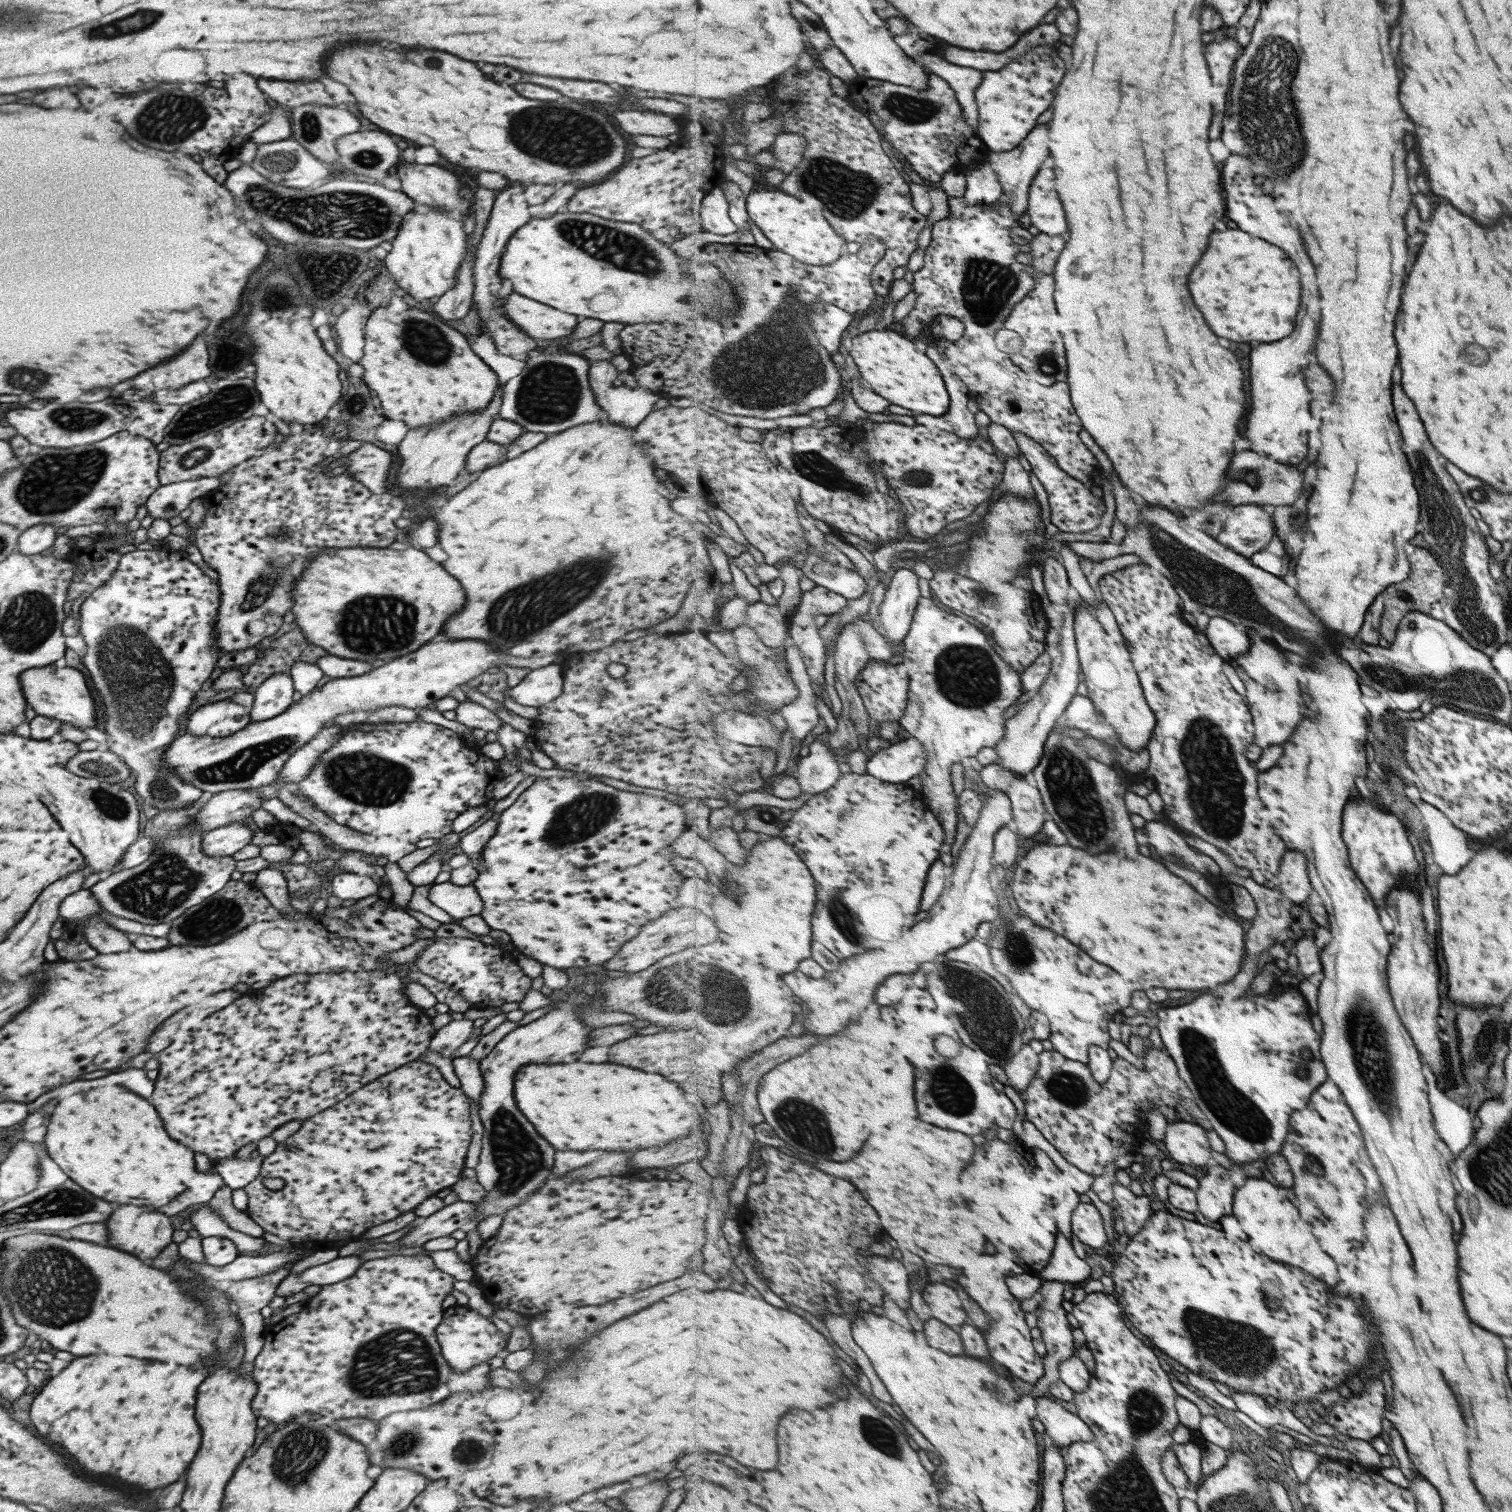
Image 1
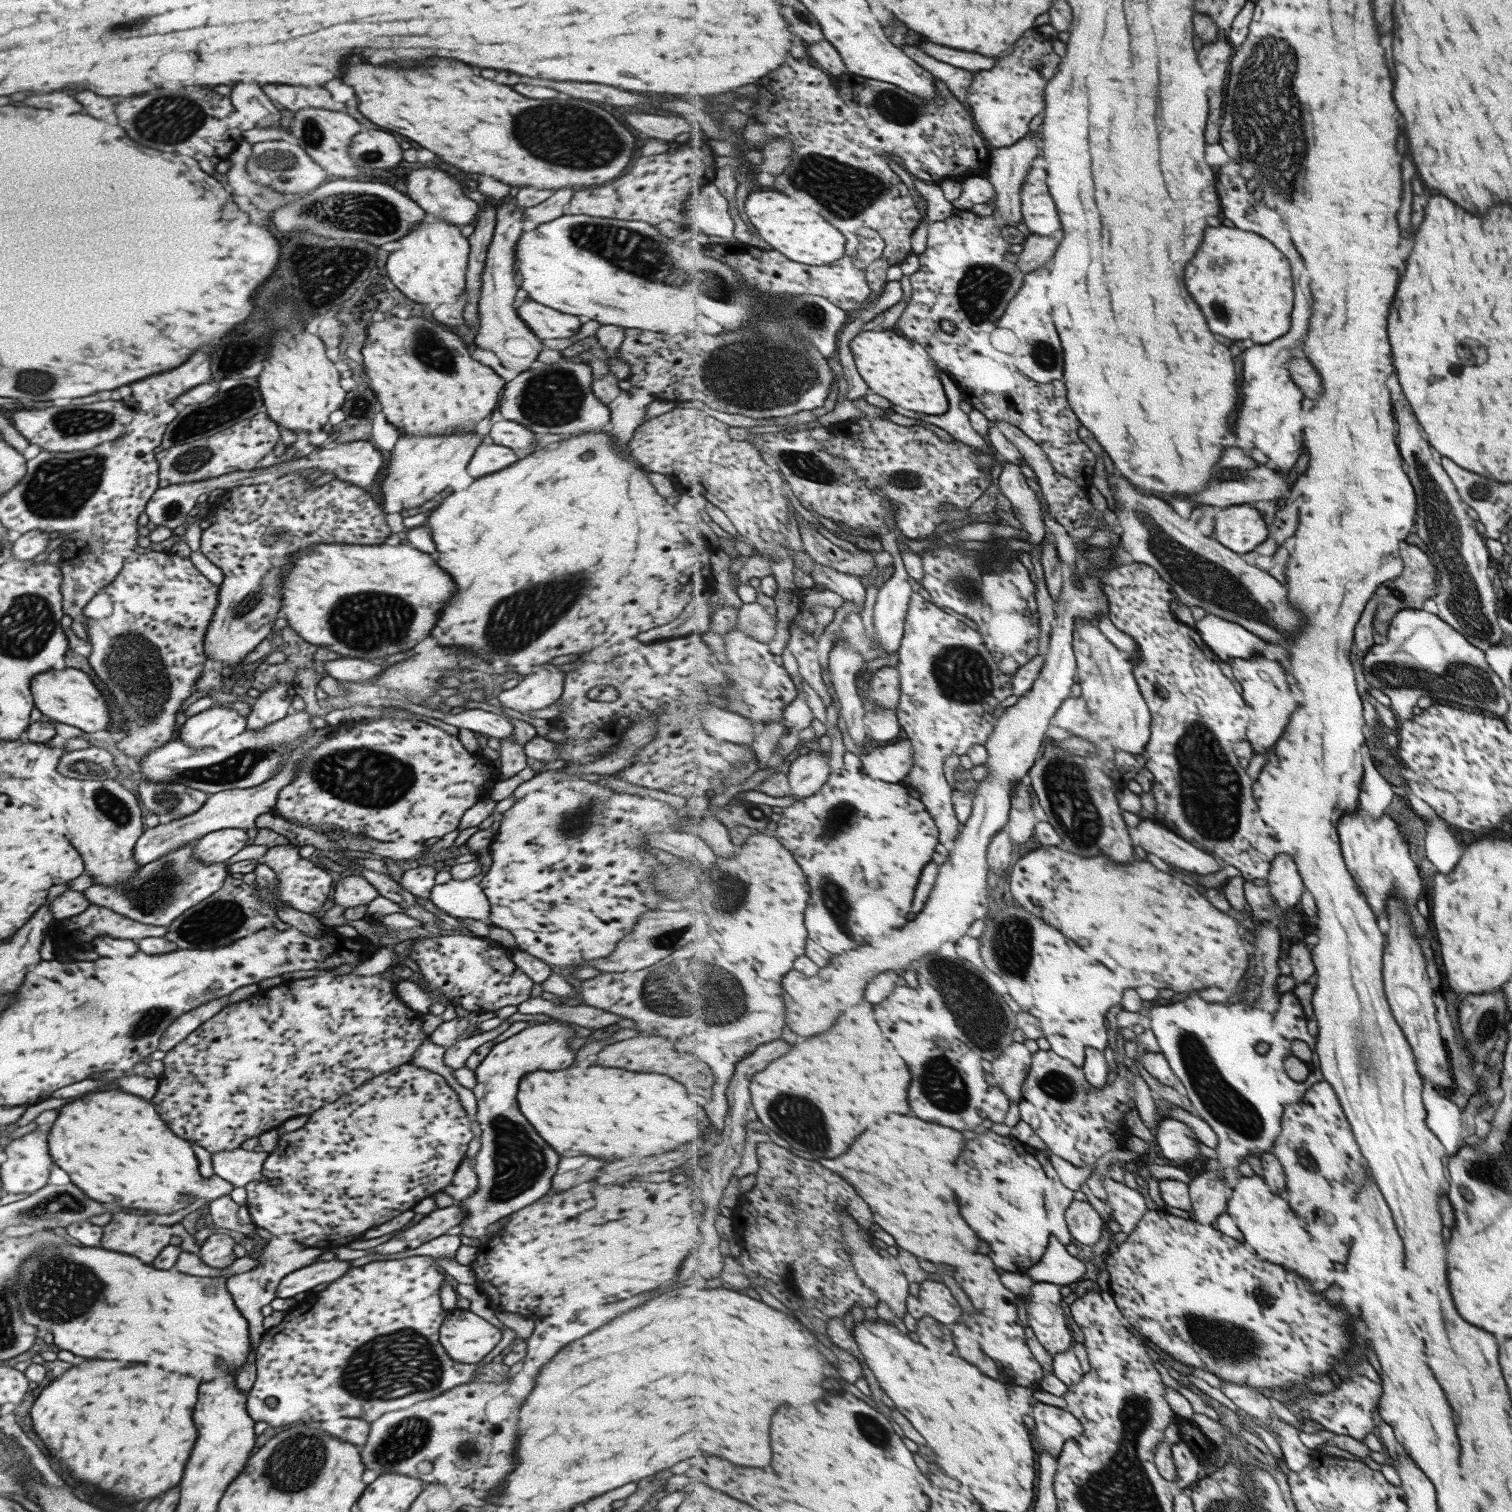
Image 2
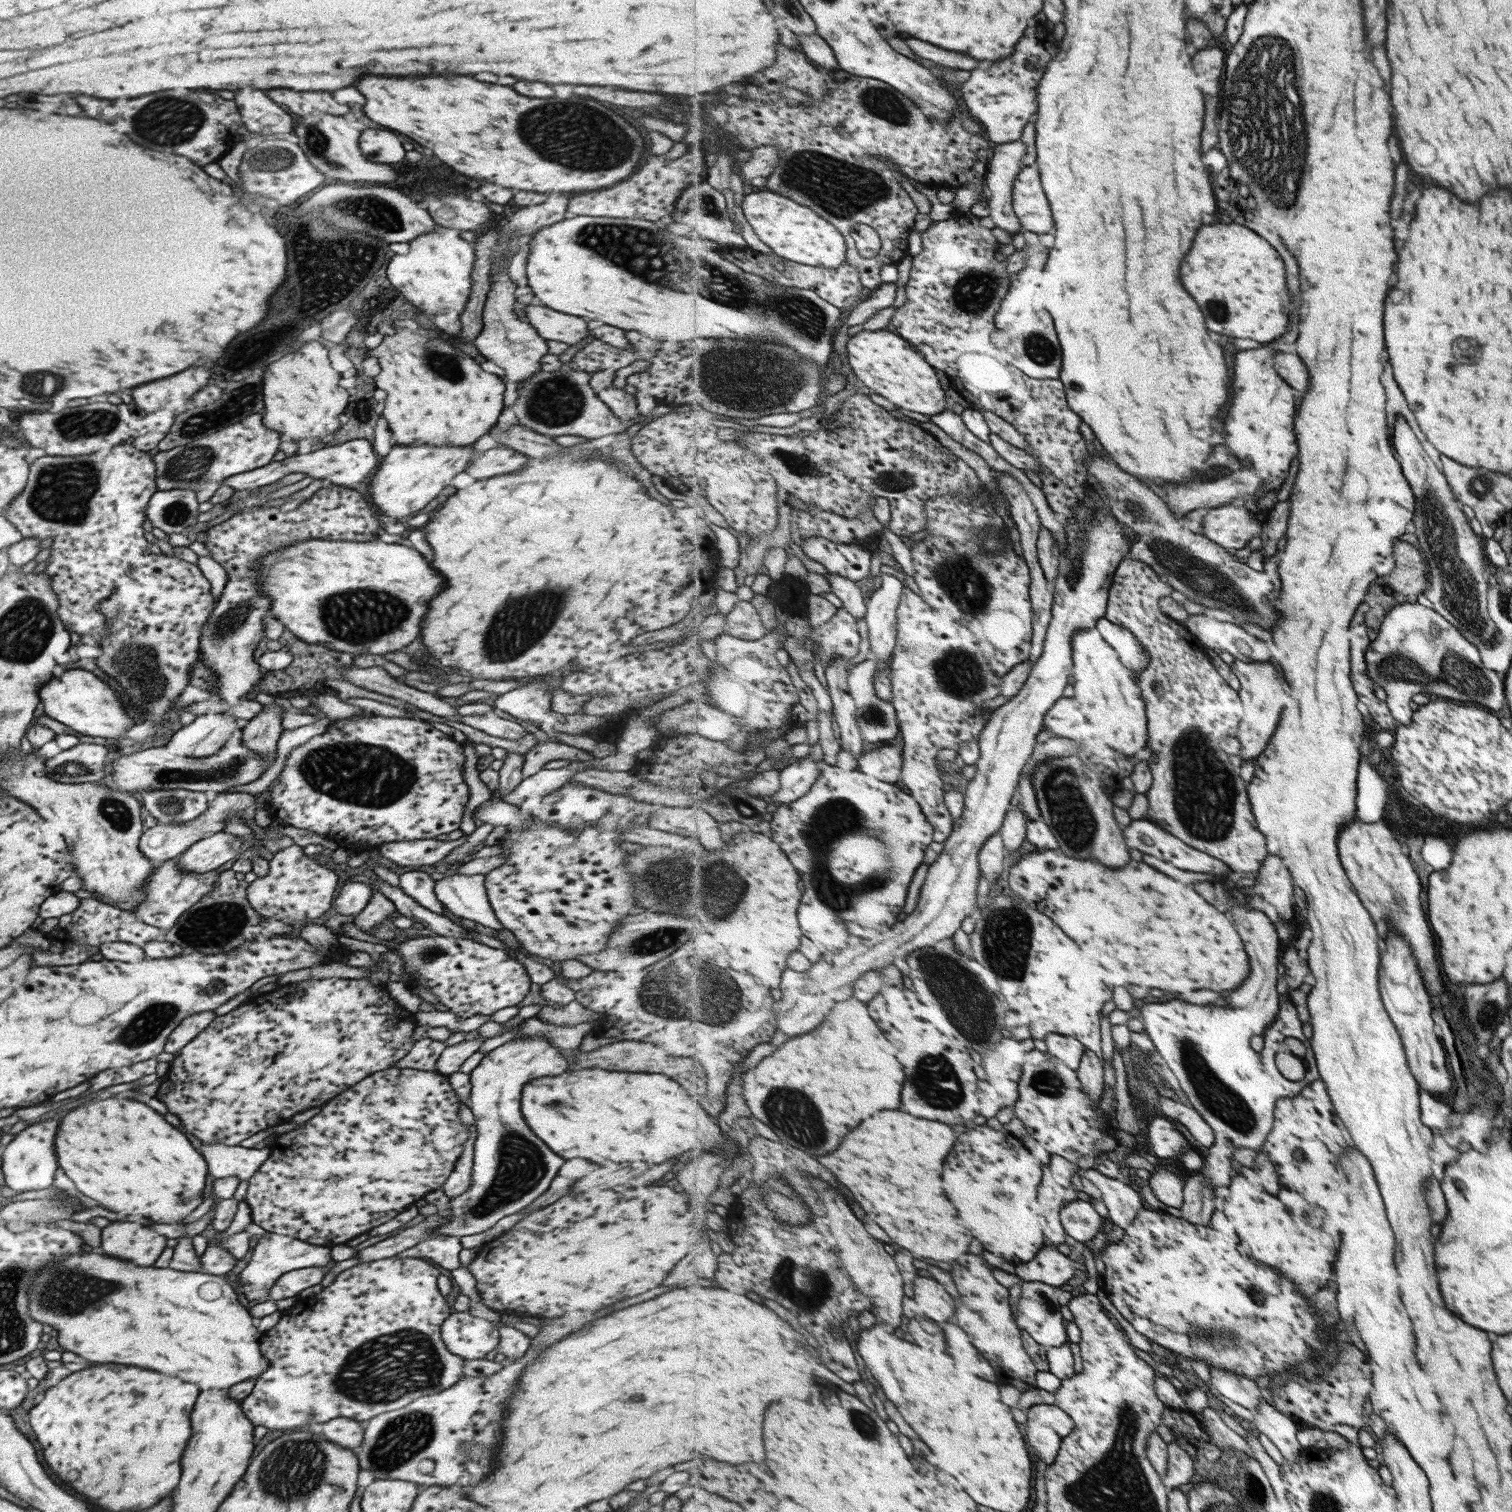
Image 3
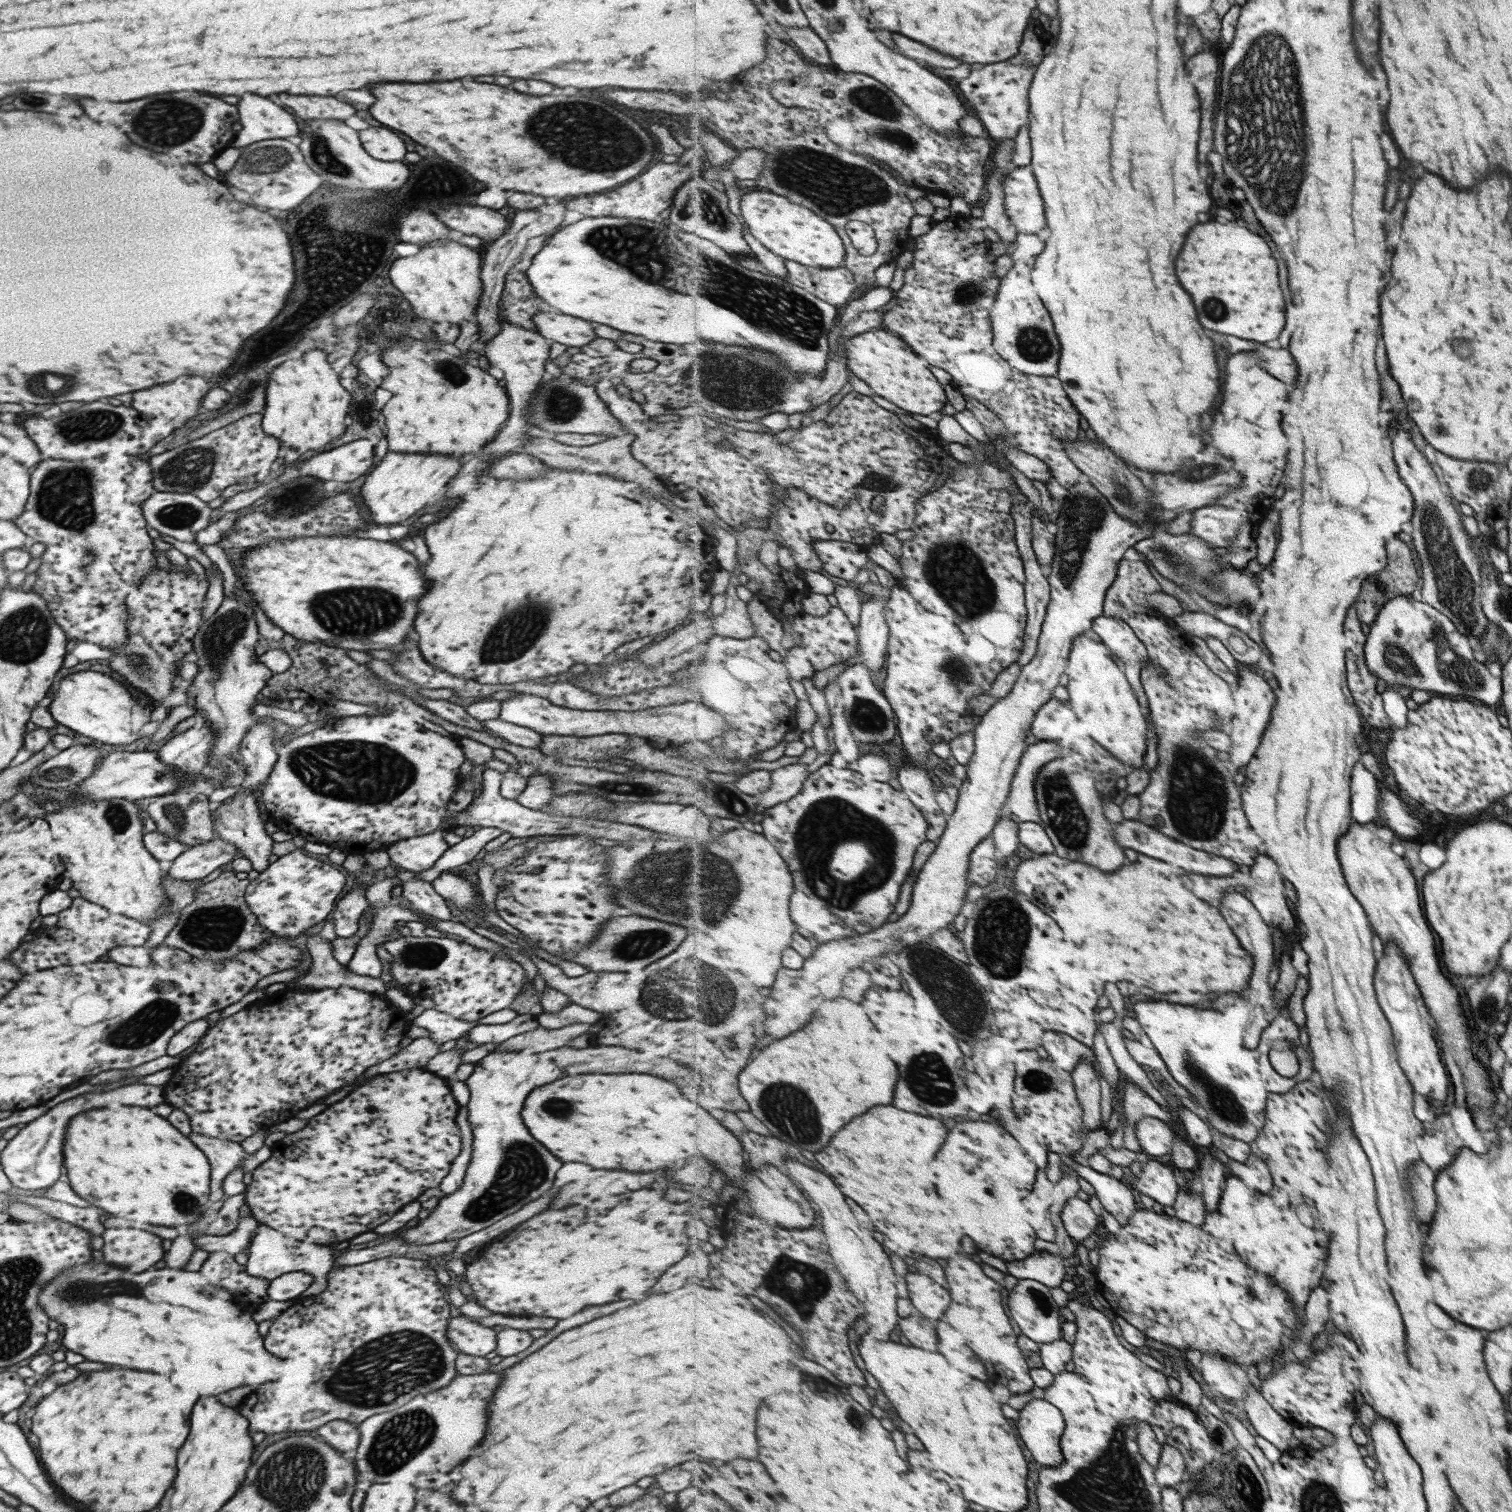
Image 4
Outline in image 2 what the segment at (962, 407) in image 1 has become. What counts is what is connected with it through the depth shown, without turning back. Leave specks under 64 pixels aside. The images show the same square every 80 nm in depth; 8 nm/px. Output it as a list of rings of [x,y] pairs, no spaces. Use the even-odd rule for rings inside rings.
[[[943,372],[941,376],[943,376],[943,384],[947,388],[947,396],[951,400],[951,408],[945,414],[925,414],[920,418],[921,422],[944,430],[955,441],[961,441],[975,447],[976,450],[982,450],[987,456],[991,456],[994,464],[998,457],[993,456],[993,452],[987,446],[983,436],[973,428],[969,414],[961,410],[963,396],[961,396],[962,392],[959,392],[959,385],[947,372]]]

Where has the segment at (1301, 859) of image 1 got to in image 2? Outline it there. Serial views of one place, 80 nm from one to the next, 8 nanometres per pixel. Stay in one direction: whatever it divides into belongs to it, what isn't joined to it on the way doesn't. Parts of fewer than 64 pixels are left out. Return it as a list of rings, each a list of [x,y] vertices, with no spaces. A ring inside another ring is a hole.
[[[1280,852],[1277,855],[1267,878],[1267,884],[1279,907],[1291,913],[1305,892],[1302,874],[1292,854]]]

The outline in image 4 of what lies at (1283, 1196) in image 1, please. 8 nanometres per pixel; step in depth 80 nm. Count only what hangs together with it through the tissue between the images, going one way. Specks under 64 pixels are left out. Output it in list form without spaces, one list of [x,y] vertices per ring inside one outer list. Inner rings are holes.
[[[1229,1175],[1226,1180],[1225,1194],[1222,1195],[1219,1212],[1227,1216],[1233,1224],[1235,1232],[1235,1244],[1237,1252],[1247,1258],[1247,1264],[1253,1268],[1271,1274],[1279,1286],[1283,1286],[1295,1300],[1299,1320],[1305,1318],[1305,1304],[1311,1296],[1311,1292],[1321,1286],[1326,1269],[1325,1260],[1319,1260],[1311,1256],[1311,1250],[1301,1242],[1299,1236],[1295,1236],[1289,1230],[1289,1224],[1285,1222],[1283,1212],[1275,1204],[1270,1195],[1259,1190],[1249,1188],[1241,1178]]]

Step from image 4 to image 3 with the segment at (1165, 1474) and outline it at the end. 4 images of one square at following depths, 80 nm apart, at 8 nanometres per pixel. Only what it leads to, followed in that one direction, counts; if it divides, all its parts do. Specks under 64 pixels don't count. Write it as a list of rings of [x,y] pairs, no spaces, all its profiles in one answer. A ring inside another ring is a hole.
[[[1175,1442],[1168,1444],[1168,1473],[1163,1477],[1163,1484],[1170,1491],[1179,1486],[1188,1485],[1195,1476],[1195,1462],[1189,1454]]]

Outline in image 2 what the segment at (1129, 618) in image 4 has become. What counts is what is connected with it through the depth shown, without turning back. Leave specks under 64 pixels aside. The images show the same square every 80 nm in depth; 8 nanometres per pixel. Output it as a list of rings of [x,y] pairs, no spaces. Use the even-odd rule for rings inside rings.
[[[1133,561],[1128,565],[1119,565],[1113,569],[1107,570],[1104,573],[1102,579],[1103,590],[1106,590],[1107,599],[1110,604],[1111,620],[1127,634],[1130,634],[1139,645],[1139,656],[1140,659],[1134,663],[1134,672],[1136,673],[1136,679],[1138,680],[1139,686],[1142,689],[1143,696],[1146,697],[1147,704],[1150,705],[1150,711],[1154,717],[1152,723],[1152,732],[1150,743],[1146,746],[1146,752],[1148,753],[1147,768],[1154,774],[1155,784],[1152,790],[1152,794],[1157,802],[1157,809],[1155,812],[1155,820],[1166,825],[1168,829],[1174,830],[1179,836],[1182,836],[1185,840],[1190,842],[1199,842],[1203,844],[1208,852],[1211,852],[1213,856],[1220,857],[1223,861],[1227,862],[1237,868],[1243,877],[1247,881],[1257,880],[1257,878],[1267,879],[1272,869],[1273,861],[1277,858],[1280,853],[1278,850],[1277,839],[1273,838],[1270,830],[1268,829],[1267,823],[1262,818],[1262,812],[1258,805],[1258,800],[1254,795],[1254,780],[1251,780],[1251,776],[1247,774],[1247,767],[1241,764],[1239,755],[1234,751],[1234,746],[1247,741],[1247,732],[1250,727],[1250,712],[1247,706],[1246,700],[1242,694],[1237,692],[1235,684],[1231,679],[1227,678],[1216,659],[1219,658],[1211,647],[1203,640],[1201,633],[1180,621],[1177,615],[1171,608],[1171,601],[1176,600],[1178,597],[1175,593],[1173,585],[1170,581],[1166,581],[1159,573],[1156,568],[1153,568],[1150,564],[1143,564],[1141,562]]]

